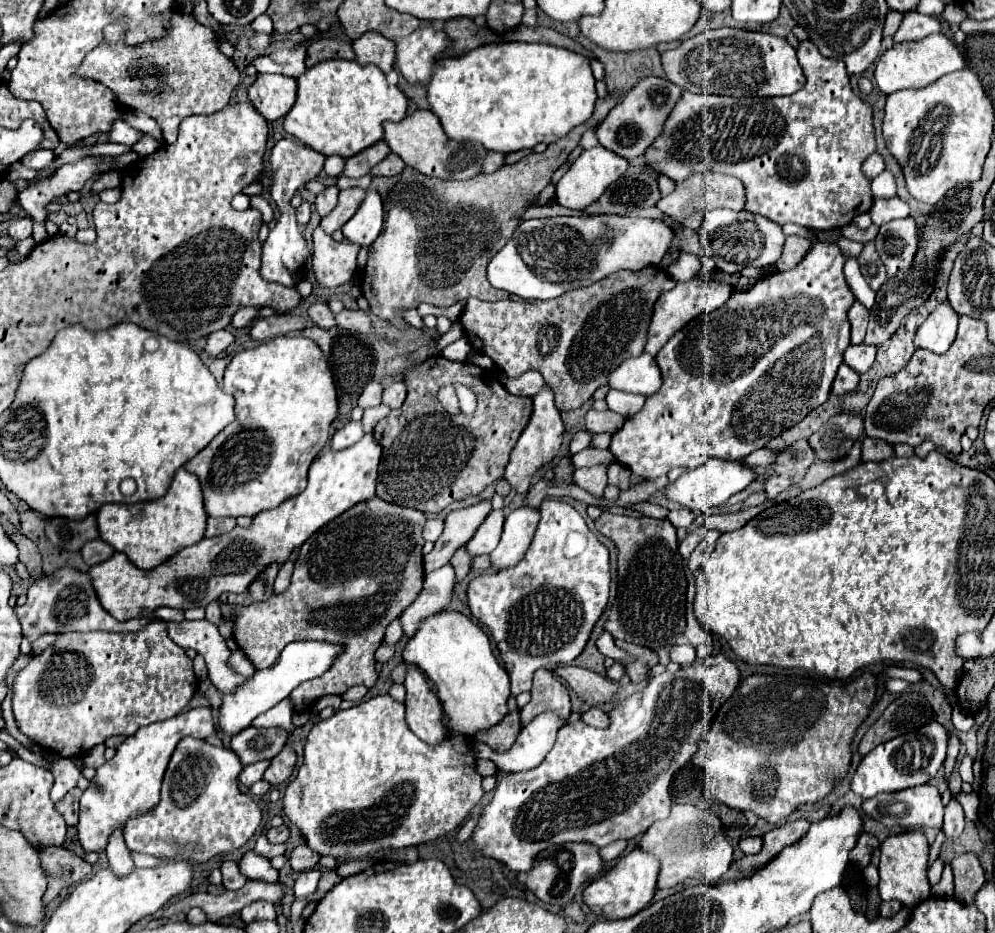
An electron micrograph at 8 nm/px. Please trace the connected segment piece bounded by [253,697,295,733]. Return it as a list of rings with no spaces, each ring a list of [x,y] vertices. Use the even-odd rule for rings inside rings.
[[[287,697],[279,705],[269,709],[267,713],[259,715],[253,721],[253,727],[283,727],[285,731],[295,733],[295,727],[291,723],[291,715],[293,715],[293,703],[291,703],[291,697]]]

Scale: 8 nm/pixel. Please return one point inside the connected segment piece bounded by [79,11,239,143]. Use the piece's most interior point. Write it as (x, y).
(185, 73)

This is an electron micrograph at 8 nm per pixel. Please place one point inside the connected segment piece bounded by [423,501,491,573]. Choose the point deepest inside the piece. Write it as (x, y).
(460, 526)

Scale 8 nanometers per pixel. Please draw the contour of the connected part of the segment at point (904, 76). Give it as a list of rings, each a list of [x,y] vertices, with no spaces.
[[[935,33],[929,35],[921,41],[911,41],[911,43],[895,43],[891,49],[887,49],[875,65],[875,81],[879,85],[879,89],[889,95],[893,91],[899,89],[921,89],[927,87],[931,83],[935,83],[939,77],[959,71],[965,67],[965,59],[959,53],[959,49],[955,47],[955,43],[943,35],[943,33]]]

